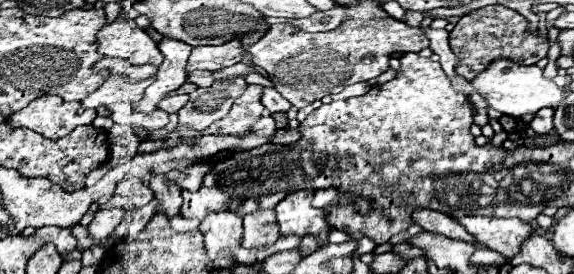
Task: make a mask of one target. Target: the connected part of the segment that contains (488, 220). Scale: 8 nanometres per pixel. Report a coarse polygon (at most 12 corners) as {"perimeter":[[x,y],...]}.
{"perimeter":[[484,215],[456,219],[478,243],[512,257],[532,227]]}

